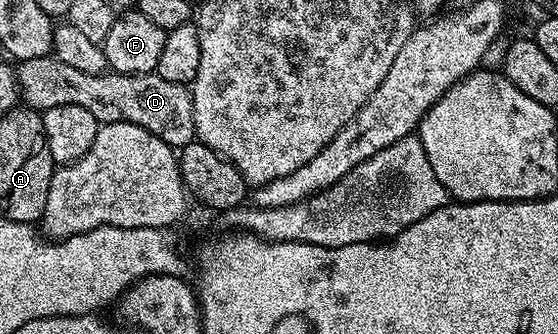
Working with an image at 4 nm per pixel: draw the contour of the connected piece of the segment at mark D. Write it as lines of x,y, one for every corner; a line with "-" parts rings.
45,55
38,59
26,59
19,62
18,80
20,95
27,108
43,111
50,107
77,105
86,107
90,115
94,115
101,123
105,121
125,121
134,123
162,139
173,147
183,147
192,142
196,136
194,127
194,107
189,86
170,83
155,73
114,73
106,72
98,75
86,75
86,71
78,71
66,63
62,63
54,55

